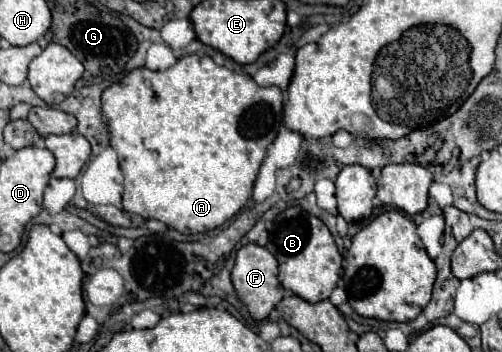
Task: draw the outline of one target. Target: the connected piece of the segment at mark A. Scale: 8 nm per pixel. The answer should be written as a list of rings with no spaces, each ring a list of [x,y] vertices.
[[[197,54],[179,58],[177,64],[167,70],[153,72],[145,66],[135,68],[127,76],[123,76],[121,82],[105,88],[101,100],[103,100],[103,118],[109,128],[109,142],[111,142],[111,148],[119,156],[119,166],[123,172],[123,210],[129,214],[139,214],[143,218],[155,218],[155,220],[179,230],[181,234],[199,234],[199,232],[219,228],[247,204],[247,200],[251,198],[251,192],[253,192],[253,182],[255,182],[261,162],[265,158],[265,150],[273,142],[273,138],[277,136],[277,130],[281,126],[281,110],[283,110],[283,92],[277,86],[261,88],[255,84],[255,80],[251,76],[237,74],[233,70],[227,70],[225,66],[217,66],[209,56],[199,58]]]

